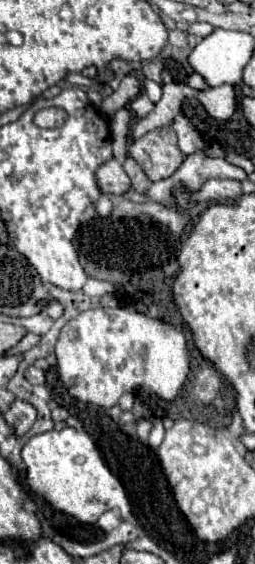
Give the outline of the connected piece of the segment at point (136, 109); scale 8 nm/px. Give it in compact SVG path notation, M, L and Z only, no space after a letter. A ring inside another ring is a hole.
M145 93L137 95L137 97L129 103L129 111L131 111L137 119L147 117L147 115L153 111L153 107L155 107L155 103L151 103L151 99L149 99Z

